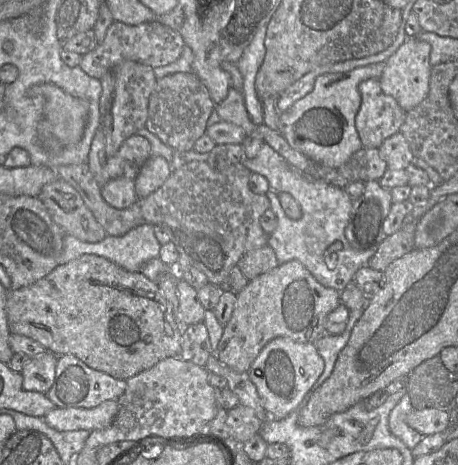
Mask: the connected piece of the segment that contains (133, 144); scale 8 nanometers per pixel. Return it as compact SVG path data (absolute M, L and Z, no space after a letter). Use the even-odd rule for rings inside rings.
M137 134L127 138L116 154L105 164L106 179L135 179L142 165L151 156L149 141Z

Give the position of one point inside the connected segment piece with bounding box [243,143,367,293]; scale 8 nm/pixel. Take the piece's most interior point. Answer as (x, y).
(325, 208)

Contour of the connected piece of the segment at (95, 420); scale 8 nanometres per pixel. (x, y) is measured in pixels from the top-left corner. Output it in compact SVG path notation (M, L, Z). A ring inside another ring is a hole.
M108 400L94 408L55 407L43 419L57 431L93 431L108 427L115 419L118 410L118 401Z

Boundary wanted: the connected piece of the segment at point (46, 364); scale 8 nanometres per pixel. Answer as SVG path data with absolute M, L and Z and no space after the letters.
M44 351L30 358L23 367L23 389L47 394L51 388L56 371L57 356Z

